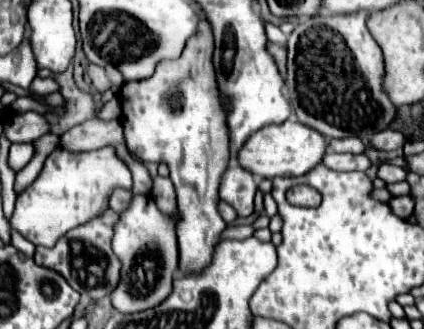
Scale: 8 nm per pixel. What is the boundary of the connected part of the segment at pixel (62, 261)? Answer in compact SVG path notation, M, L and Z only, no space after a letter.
M105 209L97 219L91 219L89 223L83 223L81 227L69 231L63 235L55 247L35 247L35 261L43 267L59 271L67 283L79 291L81 295L87 295L89 299L97 301L101 297L109 297L109 293L119 283L119 269L121 263L111 251L111 237L113 237L113 223L119 219L119 215L113 209Z

